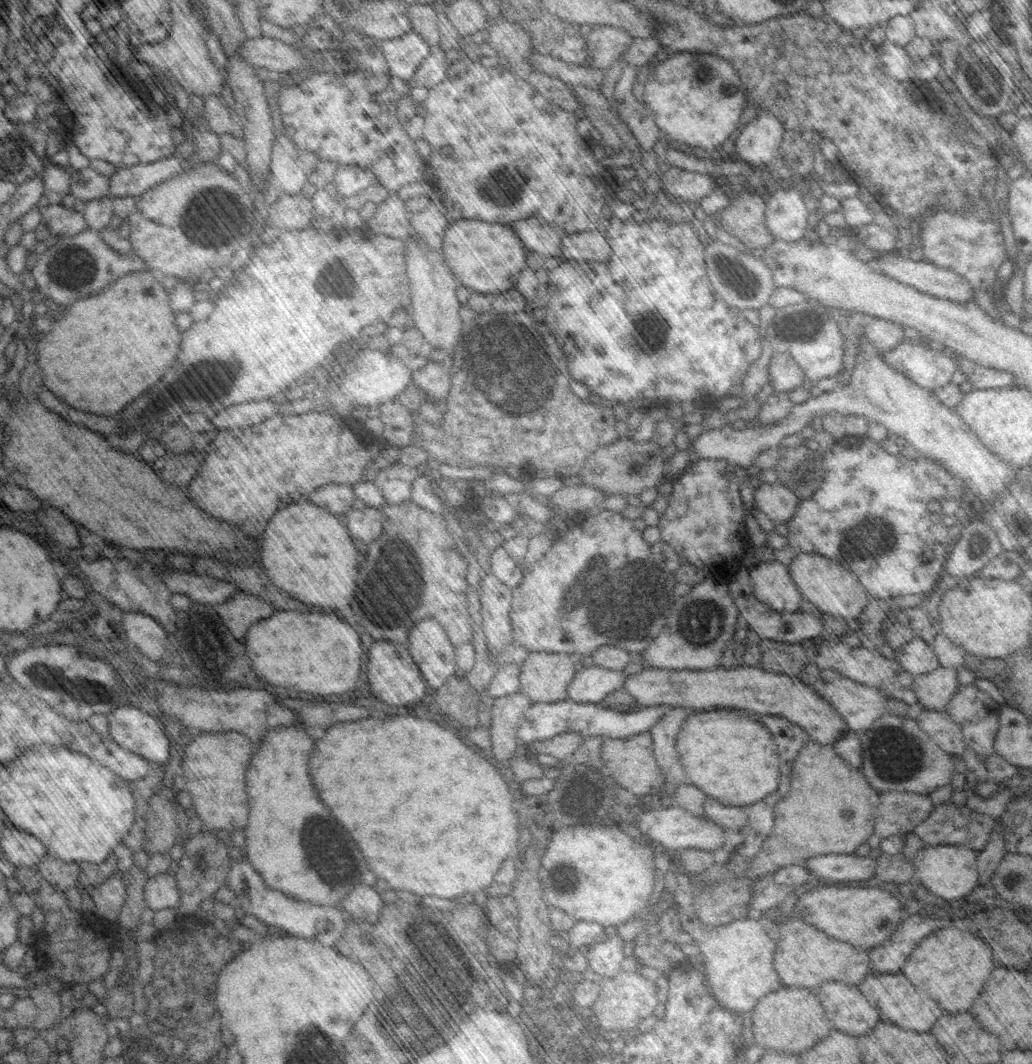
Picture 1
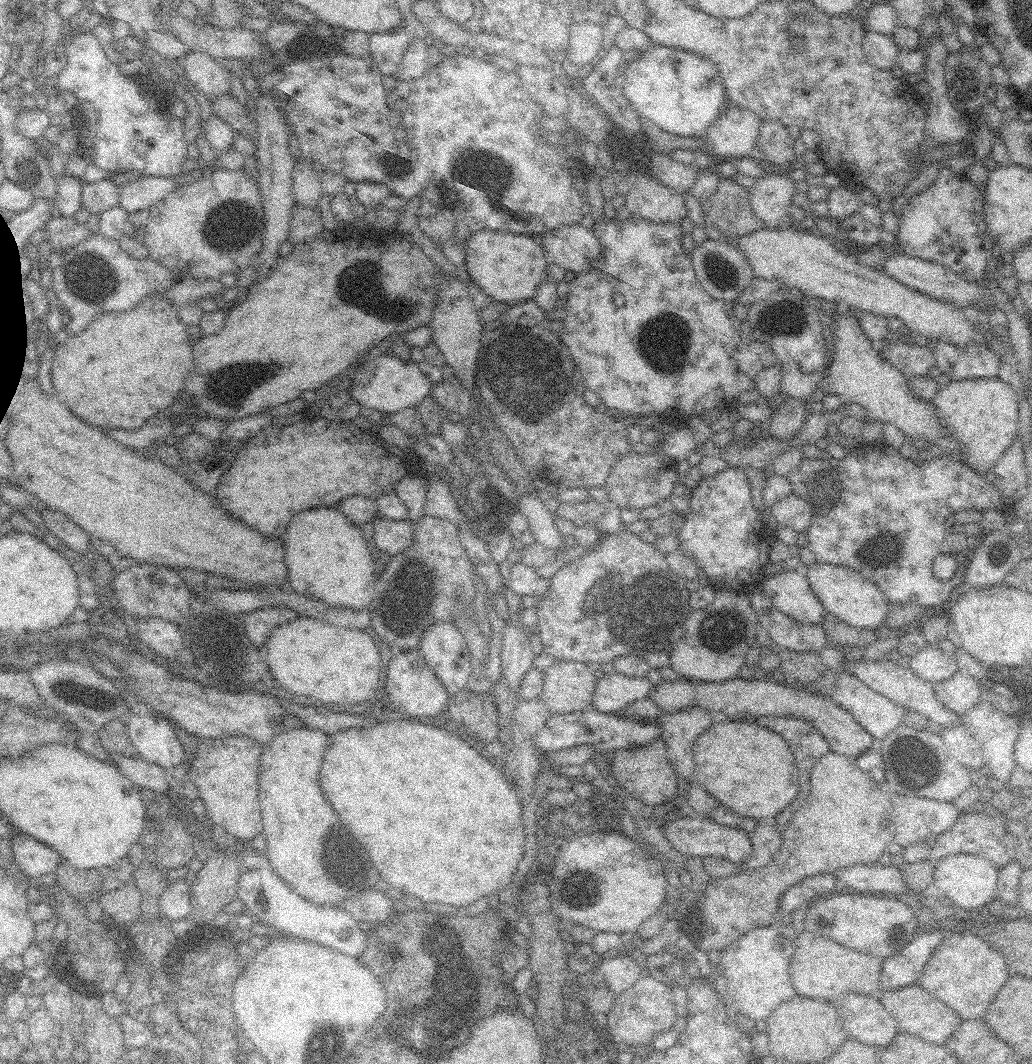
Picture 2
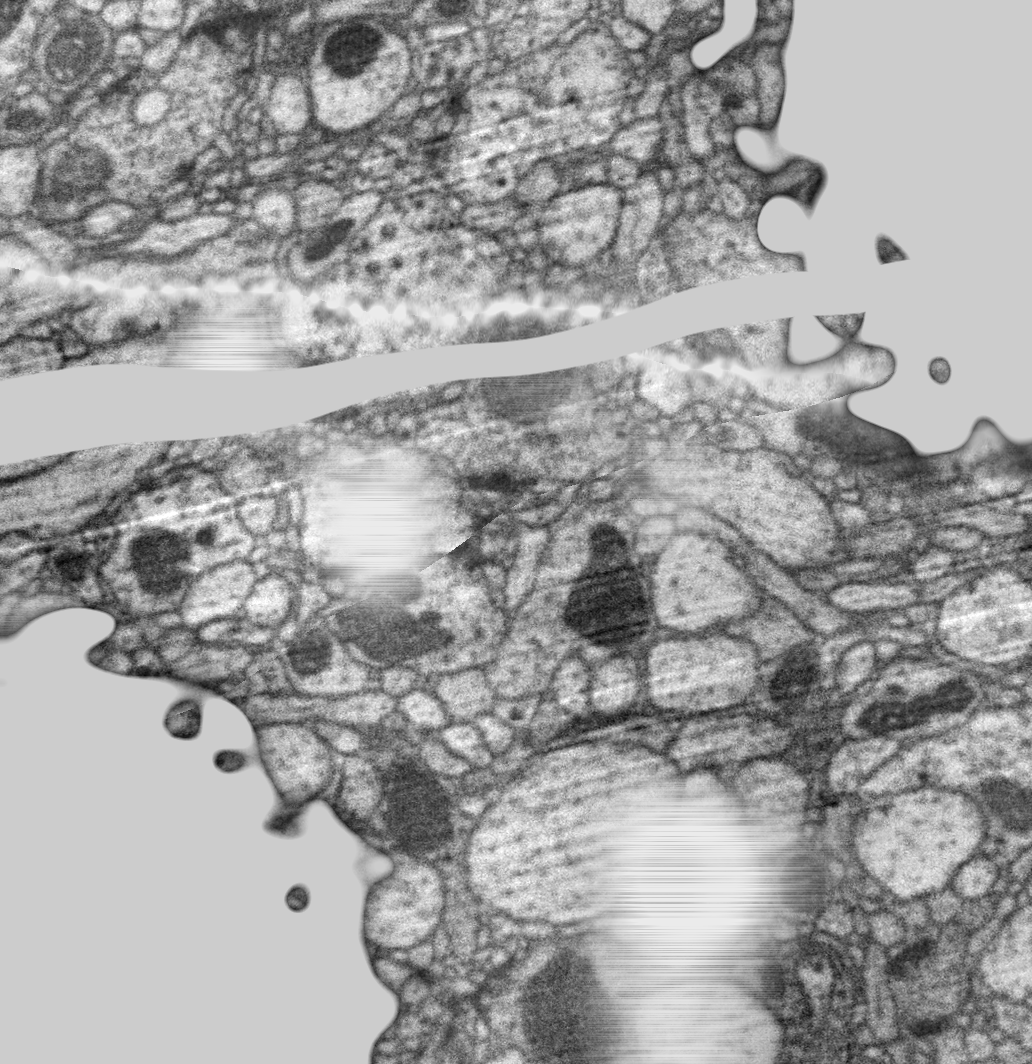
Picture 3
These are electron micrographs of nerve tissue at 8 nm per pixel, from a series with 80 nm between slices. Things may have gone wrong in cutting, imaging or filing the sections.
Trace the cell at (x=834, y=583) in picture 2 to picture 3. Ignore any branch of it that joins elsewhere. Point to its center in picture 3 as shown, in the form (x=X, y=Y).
(x=217, y=594)

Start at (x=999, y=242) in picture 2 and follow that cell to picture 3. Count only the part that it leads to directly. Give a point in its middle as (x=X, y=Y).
(x=11, y=172)

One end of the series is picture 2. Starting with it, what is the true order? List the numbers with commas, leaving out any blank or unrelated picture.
2, 1, 3

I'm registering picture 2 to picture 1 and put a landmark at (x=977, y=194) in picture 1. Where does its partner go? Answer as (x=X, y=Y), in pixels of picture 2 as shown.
(x=959, y=185)

